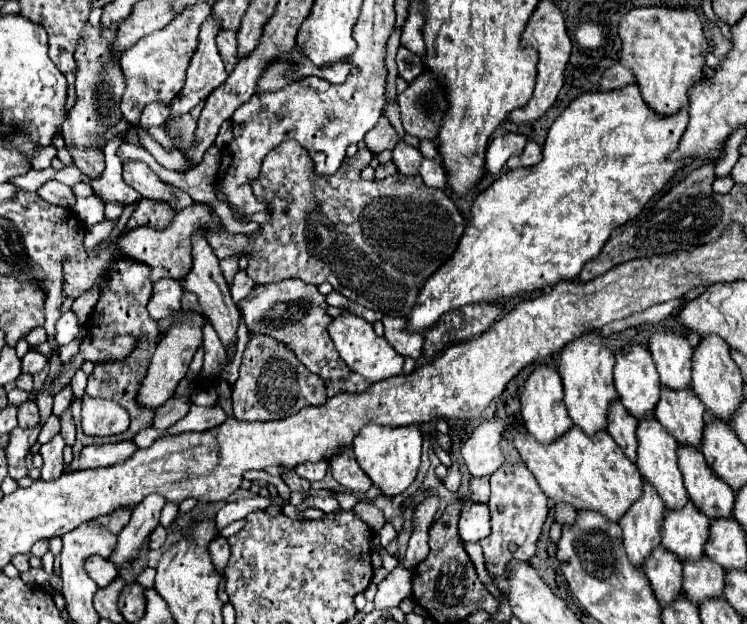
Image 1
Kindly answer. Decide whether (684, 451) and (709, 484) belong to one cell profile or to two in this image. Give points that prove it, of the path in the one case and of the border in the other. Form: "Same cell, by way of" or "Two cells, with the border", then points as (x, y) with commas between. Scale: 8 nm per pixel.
Same cell, by way of (699, 466)

